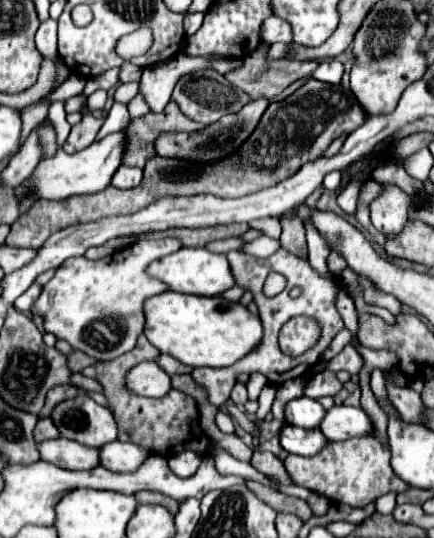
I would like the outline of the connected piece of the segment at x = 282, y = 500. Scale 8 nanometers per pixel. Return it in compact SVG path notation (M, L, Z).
M247 482L247 488L249 488L261 502L265 502L267 506L271 506L275 512L295 514L295 516L299 516L301 520L313 516L313 512L311 512L311 508L307 506L307 502L303 502L303 500L299 500L299 498L287 496L287 494L283 494L283 492L267 490L267 486L261 486L261 484L255 484L255 482Z

